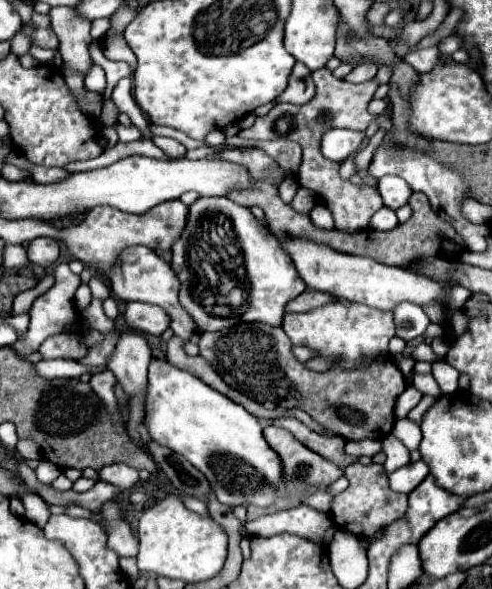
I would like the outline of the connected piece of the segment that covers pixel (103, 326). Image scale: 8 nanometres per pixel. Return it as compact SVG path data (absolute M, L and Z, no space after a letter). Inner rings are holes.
M93 297L91 305L81 311L81 317L87 321L87 325L89 325L91 329L97 329L97 331L101 331L101 333L109 333L109 329L111 329L111 331L115 329L115 323L103 313L101 301L95 299L95 297Z

